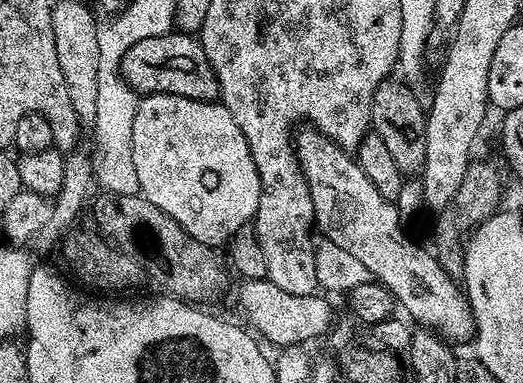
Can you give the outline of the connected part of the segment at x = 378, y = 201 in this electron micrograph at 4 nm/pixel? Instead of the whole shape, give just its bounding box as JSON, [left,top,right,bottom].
[293,127,475,345]

